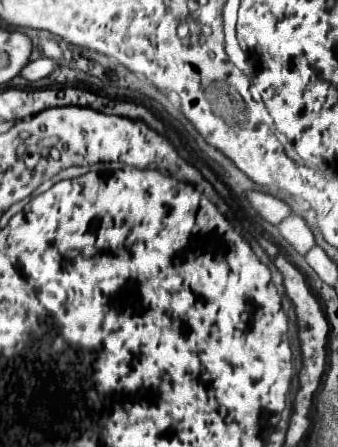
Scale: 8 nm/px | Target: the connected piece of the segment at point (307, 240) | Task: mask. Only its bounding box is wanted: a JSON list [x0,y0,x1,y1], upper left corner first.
[278,215,316,255]

